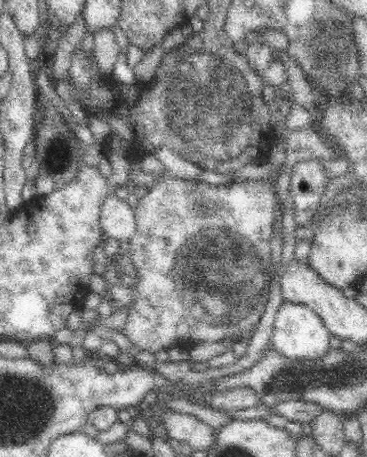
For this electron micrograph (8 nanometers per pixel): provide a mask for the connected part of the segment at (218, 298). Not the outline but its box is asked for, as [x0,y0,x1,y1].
[124,172,276,354]

